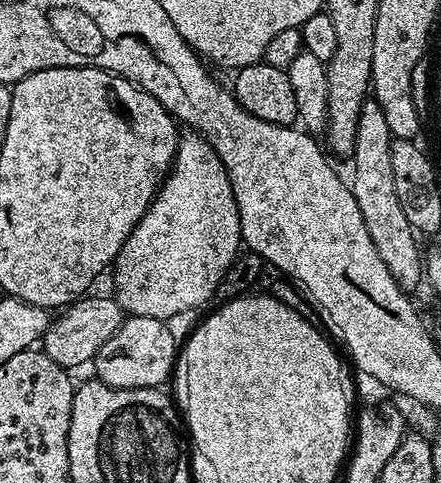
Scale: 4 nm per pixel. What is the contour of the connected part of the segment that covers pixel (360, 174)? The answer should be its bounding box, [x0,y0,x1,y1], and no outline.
[349,98,424,292]

